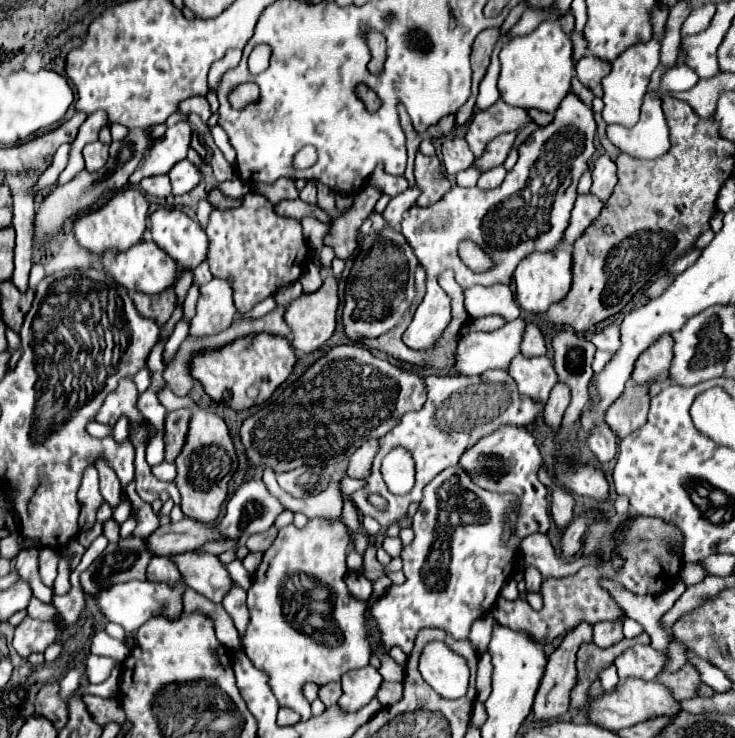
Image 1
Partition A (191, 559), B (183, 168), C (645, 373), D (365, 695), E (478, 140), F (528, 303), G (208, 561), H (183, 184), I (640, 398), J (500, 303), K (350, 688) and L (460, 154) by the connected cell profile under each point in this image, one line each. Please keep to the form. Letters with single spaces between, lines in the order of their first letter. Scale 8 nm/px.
A G
B H
C
D K
E
F
I
J
L

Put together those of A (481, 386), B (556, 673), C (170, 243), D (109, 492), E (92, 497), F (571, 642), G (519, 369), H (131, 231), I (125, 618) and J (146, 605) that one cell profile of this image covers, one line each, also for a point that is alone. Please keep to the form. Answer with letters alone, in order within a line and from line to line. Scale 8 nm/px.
A
B F
C
D
E
G
H
I J

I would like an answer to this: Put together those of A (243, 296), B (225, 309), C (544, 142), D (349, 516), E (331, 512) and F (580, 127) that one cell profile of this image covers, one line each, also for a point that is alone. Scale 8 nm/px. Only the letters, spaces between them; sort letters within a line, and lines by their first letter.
A
B
C F
D
E

